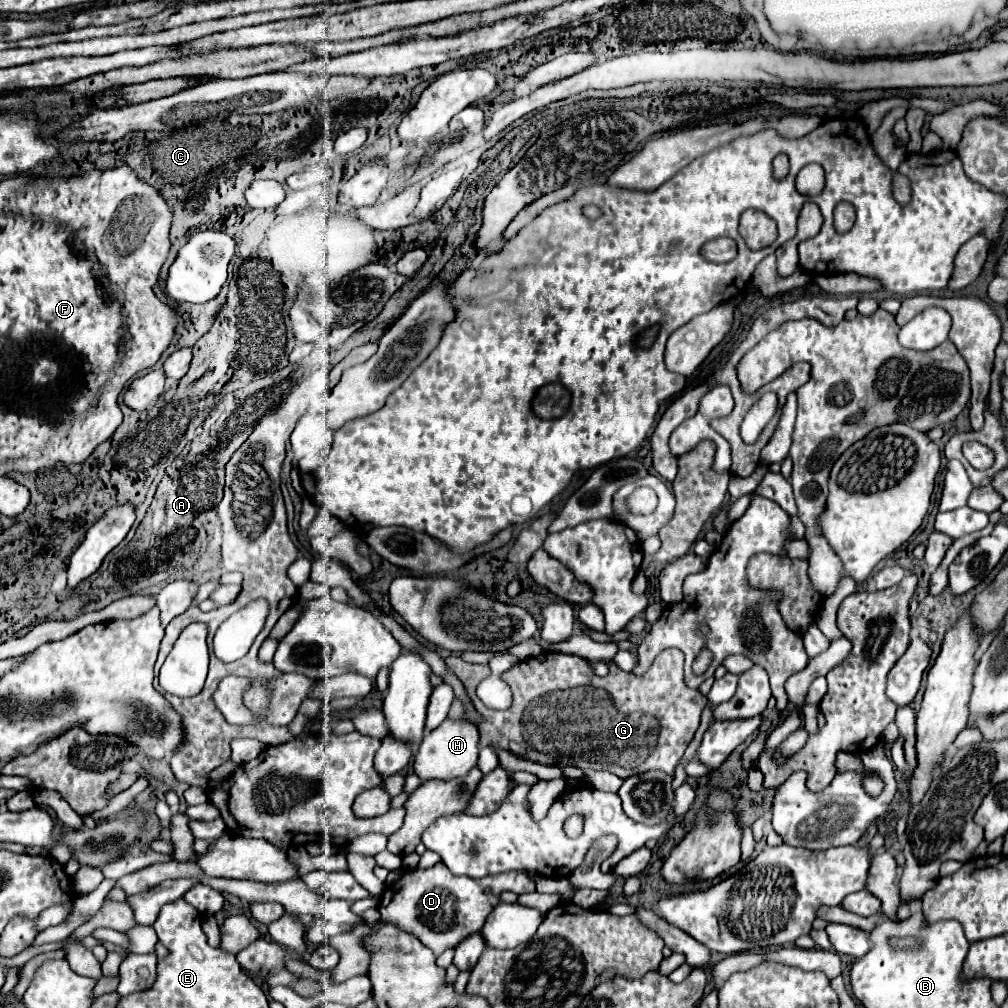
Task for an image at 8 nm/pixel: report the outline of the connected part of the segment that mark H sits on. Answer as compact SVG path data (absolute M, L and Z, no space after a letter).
M444 721L440 727L436 727L434 731L430 731L416 755L414 755L414 773L426 781L426 779L452 779L452 777L460 777L460 775L466 775L472 767L476 767L476 761L478 761L478 751L480 751L480 745L478 745L478 729L474 723L468 723L468 721Z

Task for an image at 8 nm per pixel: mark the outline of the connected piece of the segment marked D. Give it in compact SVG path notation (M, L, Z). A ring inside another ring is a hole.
M440 861L428 869L406 869L396 883L384 889L378 911L384 923L392 923L402 931L416 935L438 957L446 949L456 949L456 943L462 943L468 935L478 933L504 891L522 895L536 889L534 881L530 881L522 871L506 871L500 875L488 875L484 879L472 879L452 875Z

